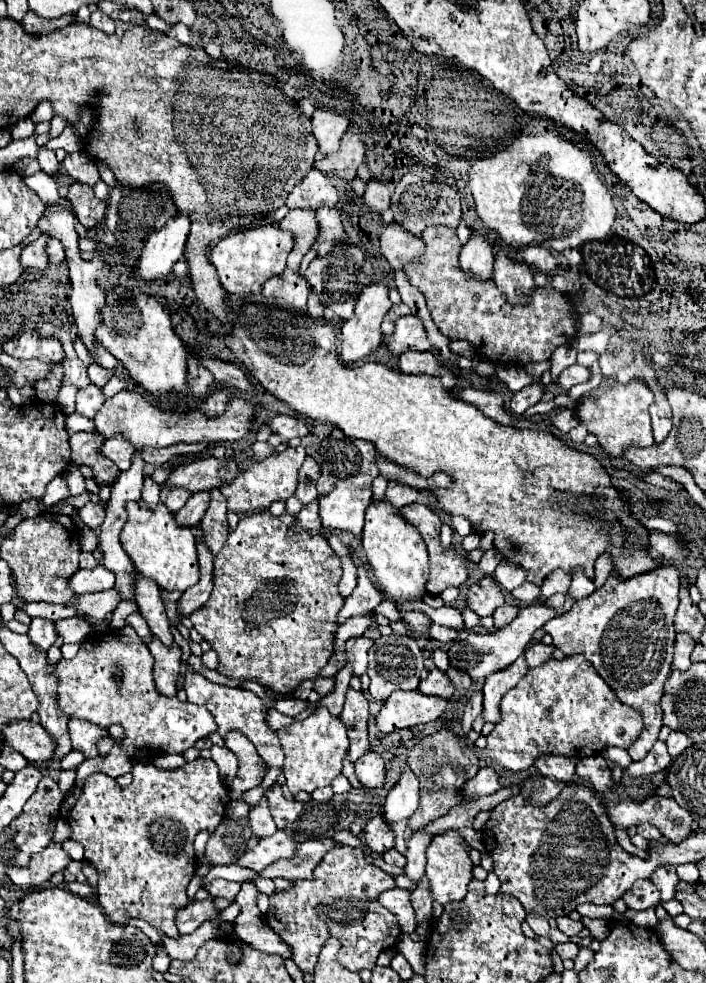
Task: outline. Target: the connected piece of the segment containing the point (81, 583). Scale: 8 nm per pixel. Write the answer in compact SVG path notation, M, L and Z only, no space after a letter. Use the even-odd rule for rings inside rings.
M98 564L92 570L78 570L68 578L68 586L76 594L88 594L88 592L104 592L114 586L114 574L106 570L102 564Z

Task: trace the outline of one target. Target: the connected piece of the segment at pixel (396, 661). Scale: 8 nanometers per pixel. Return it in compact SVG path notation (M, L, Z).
M380 636L374 646L368 652L370 664L368 664L368 676L370 676L370 688L368 692L376 700L386 700L394 690L414 690L418 688L418 682L422 674L426 672L424 668L424 656L422 650L416 644L416 638L412 636Z

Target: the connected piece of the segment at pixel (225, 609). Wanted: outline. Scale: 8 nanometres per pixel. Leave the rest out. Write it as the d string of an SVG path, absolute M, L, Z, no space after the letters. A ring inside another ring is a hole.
M270 512L248 514L238 528L230 532L226 546L214 558L214 588L206 606L196 610L190 620L198 634L218 654L218 668L226 678L254 680L280 694L292 694L308 678L316 678L332 656L332 638L336 632L336 614L344 606L344 596L338 592L342 578L340 558L320 534L300 534L288 540L286 530L294 516L280 518Z

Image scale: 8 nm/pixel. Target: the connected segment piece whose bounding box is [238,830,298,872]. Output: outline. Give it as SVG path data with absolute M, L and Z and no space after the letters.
M278 830L270 838L260 838L256 848L244 852L242 858L238 860L238 864L248 866L256 872L262 872L264 868L268 868L270 864L274 864L282 858L294 858L296 846L298 846L298 842L290 832Z

